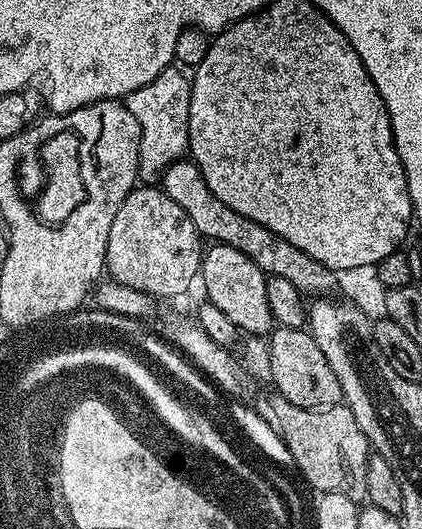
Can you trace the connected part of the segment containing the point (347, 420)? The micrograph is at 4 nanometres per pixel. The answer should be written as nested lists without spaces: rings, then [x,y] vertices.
[[[273,395],[273,398],[259,411],[259,417],[281,436],[301,477],[306,473],[313,473],[311,469],[315,469],[315,473],[319,473],[319,469],[361,469],[359,475],[353,475],[347,481],[343,479],[341,483],[331,485],[329,479],[329,485],[321,492],[347,495],[356,501],[366,498],[367,467],[371,446],[363,435],[359,423],[355,423],[355,415],[349,413],[348,405],[344,403],[328,405],[318,412],[316,409],[295,407],[295,403],[291,403],[285,397]]]

